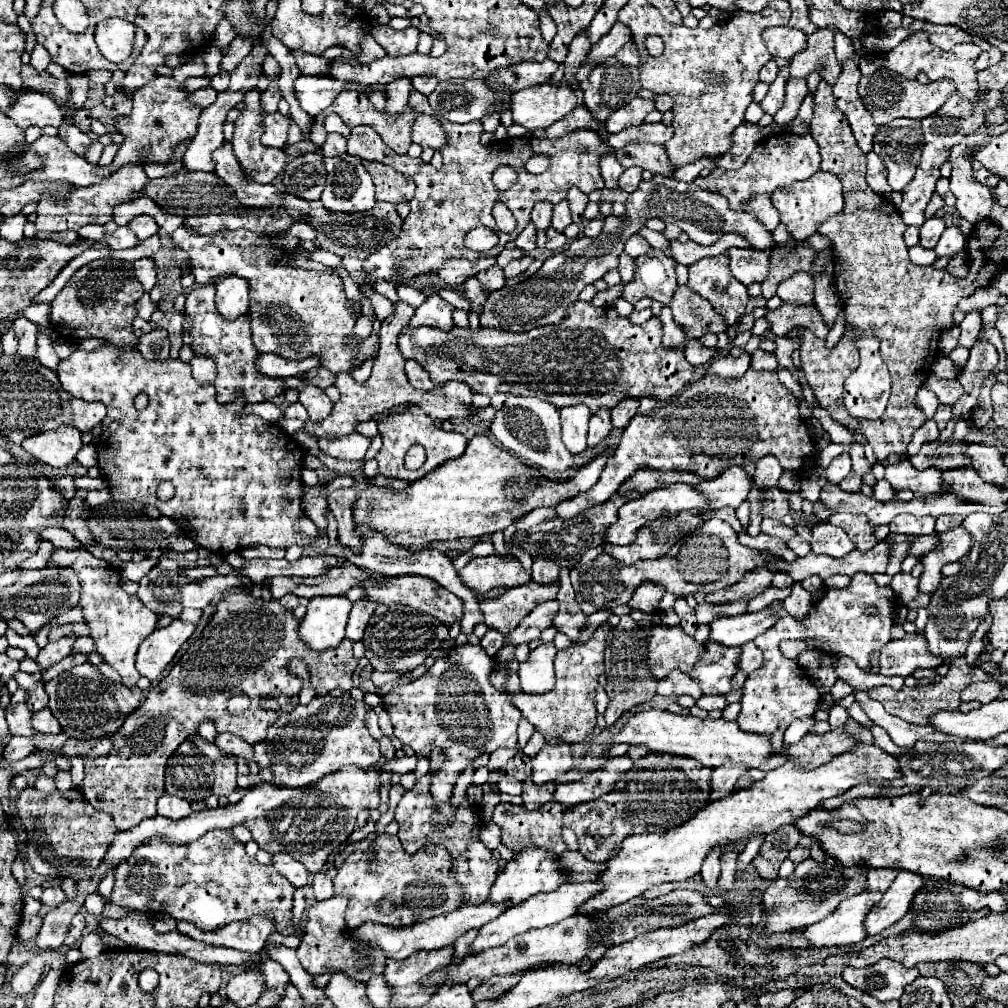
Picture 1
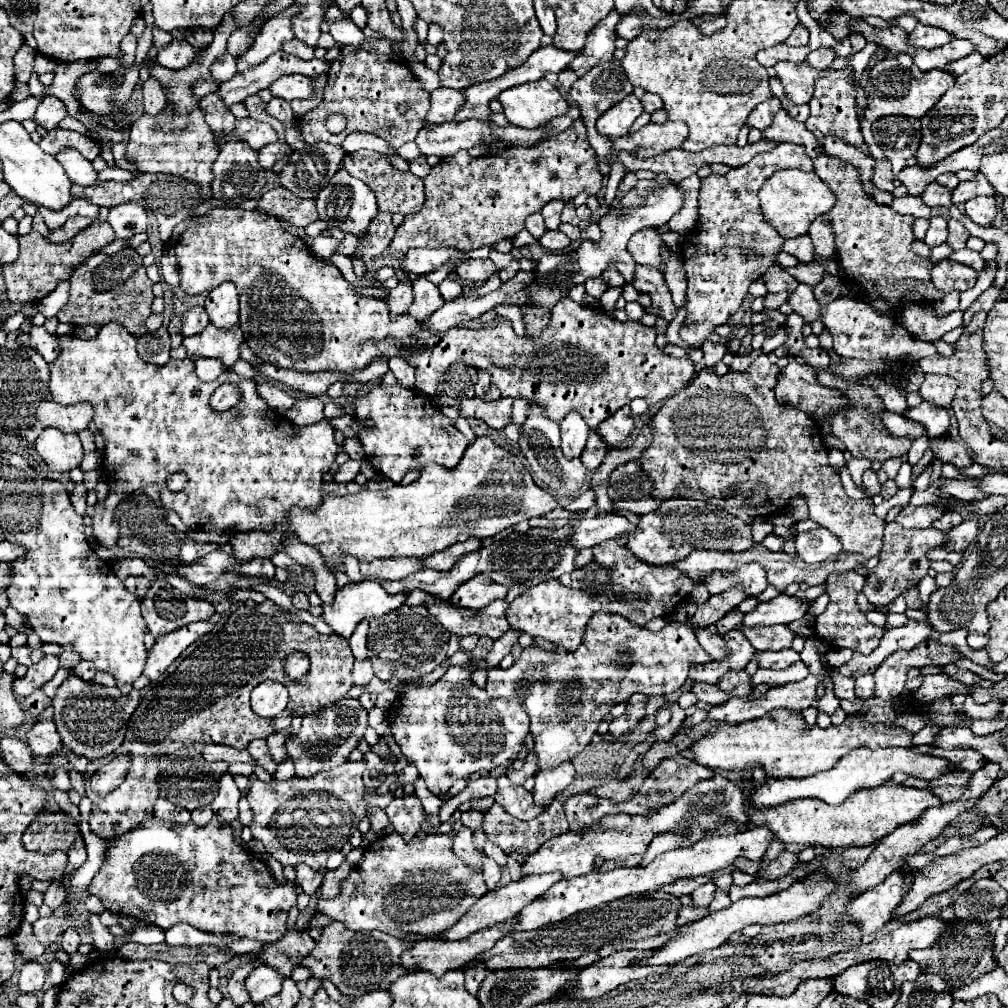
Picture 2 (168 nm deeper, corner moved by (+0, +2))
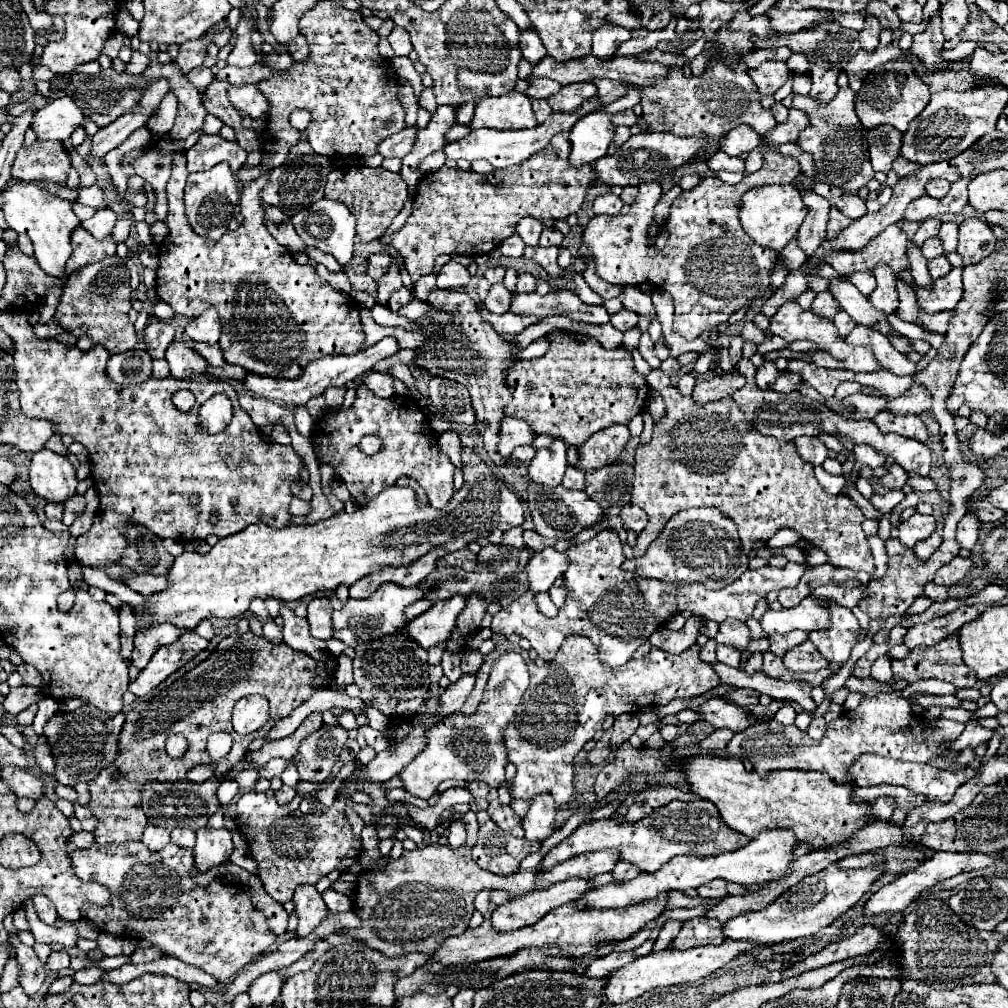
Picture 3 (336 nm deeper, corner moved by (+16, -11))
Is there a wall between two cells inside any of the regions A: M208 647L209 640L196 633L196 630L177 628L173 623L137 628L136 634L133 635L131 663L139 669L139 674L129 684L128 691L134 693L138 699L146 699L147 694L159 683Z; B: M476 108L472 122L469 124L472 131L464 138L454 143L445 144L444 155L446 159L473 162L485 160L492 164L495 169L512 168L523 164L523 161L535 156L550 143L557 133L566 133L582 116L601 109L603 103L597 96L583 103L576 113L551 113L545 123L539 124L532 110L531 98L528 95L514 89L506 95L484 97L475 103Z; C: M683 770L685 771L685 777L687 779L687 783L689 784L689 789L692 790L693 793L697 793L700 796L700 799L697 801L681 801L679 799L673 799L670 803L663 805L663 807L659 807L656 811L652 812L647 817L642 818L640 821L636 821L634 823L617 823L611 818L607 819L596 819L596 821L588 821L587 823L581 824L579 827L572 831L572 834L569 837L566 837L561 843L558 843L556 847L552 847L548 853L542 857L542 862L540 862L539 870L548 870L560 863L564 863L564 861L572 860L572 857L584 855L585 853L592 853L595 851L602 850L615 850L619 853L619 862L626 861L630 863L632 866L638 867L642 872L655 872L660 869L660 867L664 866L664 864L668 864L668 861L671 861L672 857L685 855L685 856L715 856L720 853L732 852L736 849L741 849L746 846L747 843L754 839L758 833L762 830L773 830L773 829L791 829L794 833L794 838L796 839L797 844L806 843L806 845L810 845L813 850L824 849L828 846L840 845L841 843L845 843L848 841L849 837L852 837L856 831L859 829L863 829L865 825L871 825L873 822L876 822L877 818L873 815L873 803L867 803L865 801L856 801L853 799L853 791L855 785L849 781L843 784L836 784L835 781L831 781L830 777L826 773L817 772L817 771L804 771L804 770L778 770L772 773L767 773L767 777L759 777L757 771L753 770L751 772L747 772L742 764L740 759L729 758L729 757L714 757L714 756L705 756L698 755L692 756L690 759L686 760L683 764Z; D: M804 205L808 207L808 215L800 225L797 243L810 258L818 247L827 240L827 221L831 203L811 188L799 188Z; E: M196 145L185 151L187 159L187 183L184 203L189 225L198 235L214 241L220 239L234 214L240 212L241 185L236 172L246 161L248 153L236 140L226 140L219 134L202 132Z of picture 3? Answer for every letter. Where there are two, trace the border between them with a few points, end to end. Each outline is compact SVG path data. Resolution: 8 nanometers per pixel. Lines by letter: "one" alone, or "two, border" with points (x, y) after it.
A: two, border (185, 630), (174, 642), (163, 645), (150, 658), (145, 667), (139, 670)
B: two, border (538, 125), (523, 129), (481, 127), (473, 130)
C: two, border (701, 798), (710, 800), (715, 805), (721, 818), (731, 828), (744, 834), (750, 840)
D: one
E: two, border (235, 172), (223, 162), (215, 164), (207, 170), (189, 173)

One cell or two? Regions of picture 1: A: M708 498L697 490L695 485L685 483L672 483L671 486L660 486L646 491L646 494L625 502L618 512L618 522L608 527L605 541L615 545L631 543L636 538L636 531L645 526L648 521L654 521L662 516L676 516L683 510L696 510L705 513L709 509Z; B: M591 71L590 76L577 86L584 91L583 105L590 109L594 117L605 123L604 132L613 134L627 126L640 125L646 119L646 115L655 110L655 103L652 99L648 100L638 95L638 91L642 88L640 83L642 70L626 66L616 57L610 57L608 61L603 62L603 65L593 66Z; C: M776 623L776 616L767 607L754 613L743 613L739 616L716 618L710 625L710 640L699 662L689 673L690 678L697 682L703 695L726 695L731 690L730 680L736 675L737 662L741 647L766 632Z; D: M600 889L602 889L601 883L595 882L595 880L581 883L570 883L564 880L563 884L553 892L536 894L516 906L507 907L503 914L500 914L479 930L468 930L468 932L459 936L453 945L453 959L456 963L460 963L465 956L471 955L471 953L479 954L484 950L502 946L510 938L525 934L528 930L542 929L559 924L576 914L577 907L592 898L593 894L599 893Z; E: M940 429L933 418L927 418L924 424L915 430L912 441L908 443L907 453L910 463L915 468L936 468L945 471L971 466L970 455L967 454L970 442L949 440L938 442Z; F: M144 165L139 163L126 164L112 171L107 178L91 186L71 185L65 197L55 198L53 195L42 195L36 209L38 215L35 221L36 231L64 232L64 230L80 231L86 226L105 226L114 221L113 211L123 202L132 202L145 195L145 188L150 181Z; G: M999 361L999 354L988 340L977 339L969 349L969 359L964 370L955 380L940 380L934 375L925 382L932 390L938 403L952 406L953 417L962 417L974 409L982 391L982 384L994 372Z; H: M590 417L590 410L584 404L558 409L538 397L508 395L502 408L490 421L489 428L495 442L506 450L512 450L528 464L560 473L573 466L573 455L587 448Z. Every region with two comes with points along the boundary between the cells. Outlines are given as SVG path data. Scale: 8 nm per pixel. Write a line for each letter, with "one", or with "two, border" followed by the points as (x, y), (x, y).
A: one
B: two, border (638, 96), (636, 95), (629, 102), (618, 107), (605, 122)
C: two, border (709, 641), (725, 645), (740, 647)
D: two, border (478, 930), (468, 946), (471, 952)
E: two, border (935, 440), (926, 441), (910, 457)
F: one
G: two, border (957, 379), (962, 386), (962, 392), (961, 396), (951, 405)
H: two, border (559, 409), (560, 437), (565, 447), (573, 454)

